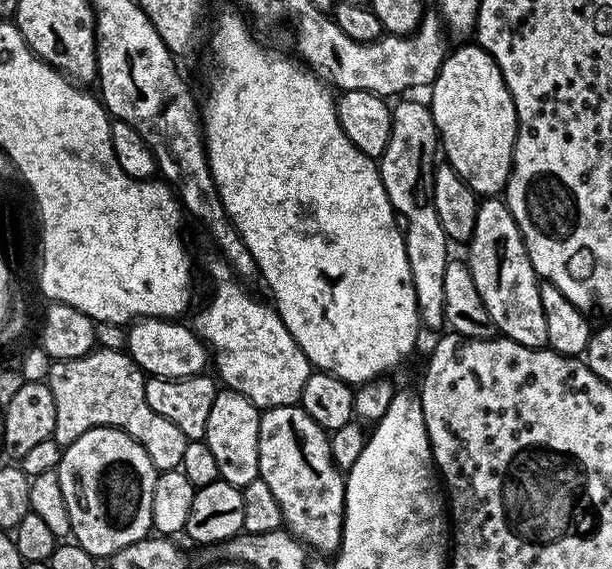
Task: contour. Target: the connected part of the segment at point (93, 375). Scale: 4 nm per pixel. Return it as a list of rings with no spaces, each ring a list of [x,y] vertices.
[[[99,347],[85,353],[85,357],[54,360],[45,380],[49,393],[53,393],[53,405],[57,408],[53,438],[61,445],[66,445],[77,441],[77,437],[81,437],[81,433],[85,433],[90,427],[116,427],[136,439],[141,449],[145,449],[149,461],[153,461],[156,472],[180,470],[185,457],[185,445],[189,440],[185,433],[181,433],[181,429],[177,429],[177,425],[173,425],[173,421],[161,417],[161,413],[156,413],[150,407],[149,400],[145,398],[147,381],[148,376],[144,375],[126,350],[114,351]]]

